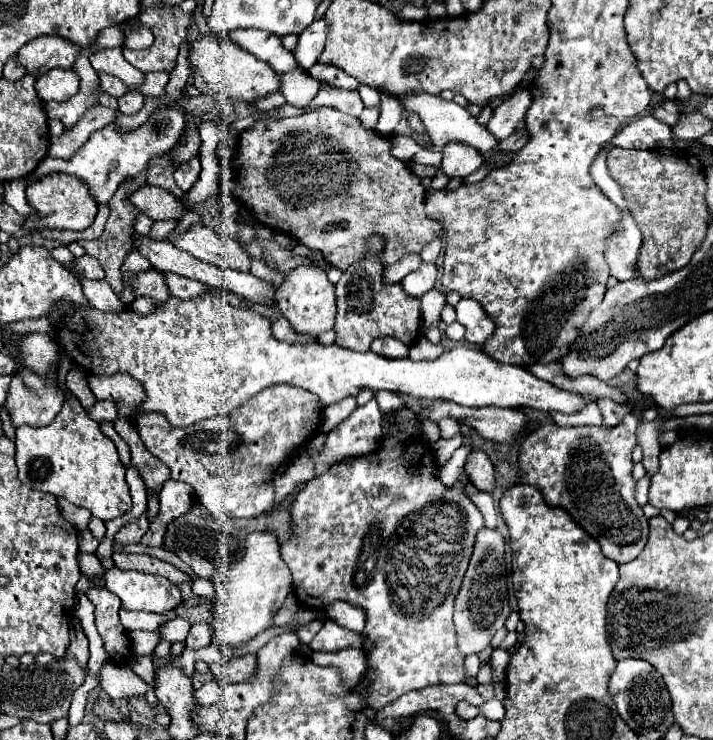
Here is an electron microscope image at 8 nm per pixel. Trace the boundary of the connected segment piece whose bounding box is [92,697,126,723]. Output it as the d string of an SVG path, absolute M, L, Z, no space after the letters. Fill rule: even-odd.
M96 699L94 701L94 707L92 707L92 713L96 715L96 717L100 717L100 719L104 719L104 721L110 721L110 723L120 723L126 722L125 719L122 718L120 713L118 713L118 709L108 701L108 699Z

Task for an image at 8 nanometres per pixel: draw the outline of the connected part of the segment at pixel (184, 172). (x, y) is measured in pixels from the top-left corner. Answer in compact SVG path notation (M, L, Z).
M194 157L174 171L174 181L186 193L198 181L198 175L200 175L200 159Z

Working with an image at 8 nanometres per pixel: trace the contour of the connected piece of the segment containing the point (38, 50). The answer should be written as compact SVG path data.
M38 37L18 51L18 61L28 75L40 77L54 67L70 69L78 57L78 47L62 37Z

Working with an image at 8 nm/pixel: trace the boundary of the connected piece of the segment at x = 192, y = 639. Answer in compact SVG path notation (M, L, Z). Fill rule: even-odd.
M194 623L190 627L188 637L186 637L186 647L190 647L190 649L208 647L210 645L210 637L212 637L212 631L210 631L208 623Z

